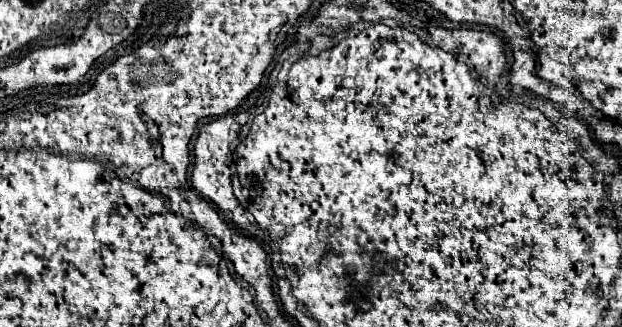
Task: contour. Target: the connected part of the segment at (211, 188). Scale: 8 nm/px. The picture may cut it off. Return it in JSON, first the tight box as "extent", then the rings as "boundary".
{"extent":[190,108,252,227],"boundary":[[[251,108],[239,113],[228,113],[228,115],[222,115],[218,119],[212,119],[210,123],[202,125],[202,129],[196,137],[196,145],[194,145],[194,169],[192,169],[192,177],[190,177],[192,179],[192,189],[198,195],[202,195],[204,199],[208,199],[210,203],[214,203],[230,221],[236,223],[236,227],[244,225],[244,219],[248,221],[248,217],[246,217],[242,205],[238,203],[238,199],[232,193],[232,185],[230,185],[232,151],[230,151],[230,145],[242,133],[244,116],[251,115],[252,112]]]}

